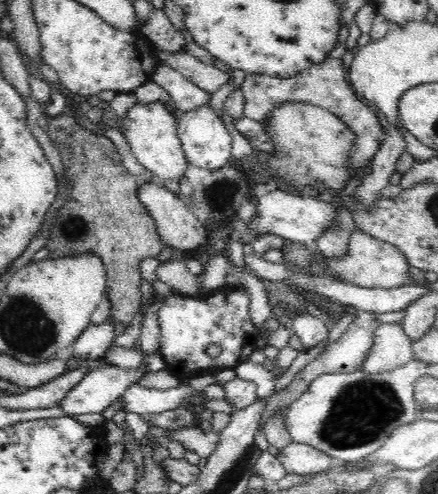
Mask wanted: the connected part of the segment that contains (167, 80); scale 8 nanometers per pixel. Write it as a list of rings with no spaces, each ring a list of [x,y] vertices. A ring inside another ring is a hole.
[[[167,65],[157,66],[150,80],[163,87],[169,93],[173,105],[185,112],[197,109],[210,100],[211,94],[204,89],[199,89],[182,73]]]

